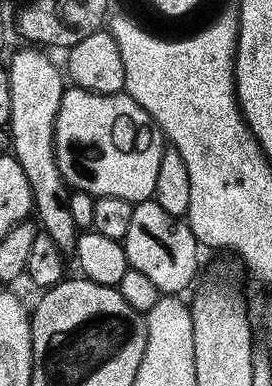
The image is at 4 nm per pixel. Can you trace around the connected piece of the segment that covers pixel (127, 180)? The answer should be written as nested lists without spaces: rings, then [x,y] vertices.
[[[80,86],[64,89],[61,108],[55,121],[55,159],[61,176],[72,191],[89,193],[94,199],[101,196],[121,196],[121,200],[146,202],[157,188],[157,170],[161,168],[161,156],[165,139],[155,121],[125,92],[118,94],[94,94]]]

